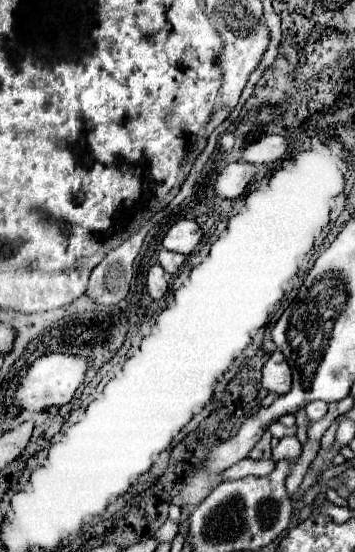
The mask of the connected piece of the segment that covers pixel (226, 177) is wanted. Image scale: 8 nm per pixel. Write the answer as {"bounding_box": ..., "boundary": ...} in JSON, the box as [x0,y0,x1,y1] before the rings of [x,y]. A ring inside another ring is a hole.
{"bounding_box":[213,162,257,198],"boundary":[[[233,162],[225,166],[223,172],[213,180],[215,196],[219,198],[237,198],[243,194],[245,186],[257,176],[257,168],[247,162]]]}

